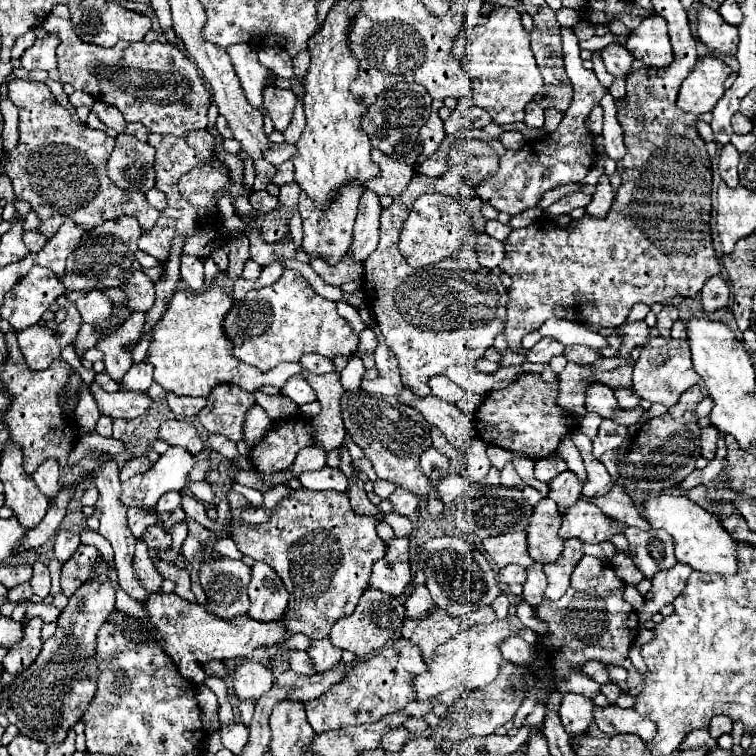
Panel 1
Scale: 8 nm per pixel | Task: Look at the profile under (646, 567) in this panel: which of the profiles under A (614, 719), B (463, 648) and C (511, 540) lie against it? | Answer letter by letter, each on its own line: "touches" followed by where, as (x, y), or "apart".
A: apart
B: apart
C: apart

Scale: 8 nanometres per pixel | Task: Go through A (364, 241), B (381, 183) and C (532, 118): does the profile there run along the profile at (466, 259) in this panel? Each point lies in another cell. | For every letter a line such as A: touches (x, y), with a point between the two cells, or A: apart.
A: touches (379, 236)
B: touches (406, 186)
C: apart

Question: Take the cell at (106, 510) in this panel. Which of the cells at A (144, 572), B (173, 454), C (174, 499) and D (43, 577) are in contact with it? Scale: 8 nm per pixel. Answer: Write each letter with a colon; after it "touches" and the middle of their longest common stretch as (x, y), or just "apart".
A: touches (134, 572)
B: touches (119, 496)
C: apart
D: apart

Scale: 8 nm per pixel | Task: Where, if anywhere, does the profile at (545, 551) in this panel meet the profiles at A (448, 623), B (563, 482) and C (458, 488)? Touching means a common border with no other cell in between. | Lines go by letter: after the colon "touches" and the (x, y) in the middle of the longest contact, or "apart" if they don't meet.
A: apart
B: touches (556, 503)
C: apart

